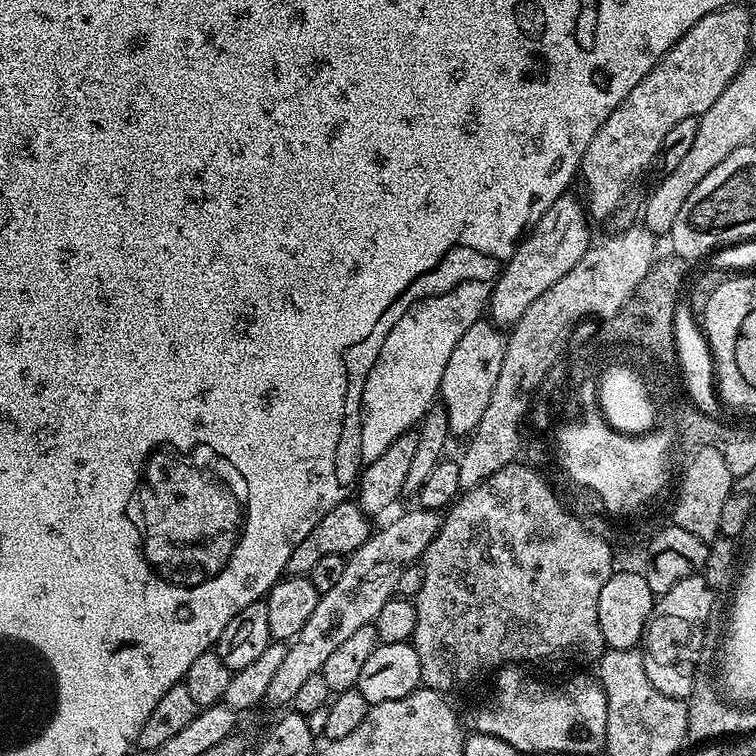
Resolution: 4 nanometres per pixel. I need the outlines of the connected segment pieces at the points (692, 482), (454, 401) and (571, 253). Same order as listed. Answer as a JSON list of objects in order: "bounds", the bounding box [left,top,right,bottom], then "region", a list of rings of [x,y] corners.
[{"bounds":[670,447,734,542],"region":[[[697,447],[692,454],[680,472],[680,481],[676,484],[676,501],[672,504],[670,520],[682,530],[694,534],[694,538],[711,542],[720,536],[722,506],[726,503],[726,498],[734,495],[734,478],[719,447]]]},{"bounds":[439,318,507,437],"region":[[[484,318],[477,320],[470,330],[466,330],[466,334],[462,334],[462,338],[458,338],[458,346],[454,346],[454,354],[450,354],[446,370],[442,370],[439,395],[448,415],[449,433],[453,437],[471,437],[478,422],[482,422],[482,414],[486,414],[490,394],[494,394],[494,385],[498,382],[498,373],[502,371],[507,345],[507,335]]]},{"bounds":[486,194,594,330],"region":[[[572,194],[559,196],[554,206],[550,206],[546,214],[542,214],[540,221],[532,225],[527,235],[517,244],[516,253],[504,265],[504,271],[492,288],[492,297],[488,299],[486,312],[493,325],[504,330],[511,329],[518,318],[526,314],[528,307],[539,296],[546,294],[546,290],[550,290],[554,282],[558,282],[558,278],[570,274],[570,270],[574,270],[574,266],[582,262],[594,237],[588,229],[590,217],[585,205],[577,200]]]}]

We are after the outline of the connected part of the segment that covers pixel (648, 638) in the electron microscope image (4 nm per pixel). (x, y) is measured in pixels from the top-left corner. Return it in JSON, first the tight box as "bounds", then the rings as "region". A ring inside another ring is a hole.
{"bounds":[639,574,715,700],"region":[[[703,574],[682,578],[682,582],[666,590],[666,594],[655,597],[639,643],[644,654],[646,678],[654,682],[654,690],[662,690],[662,694],[673,696],[675,700],[684,700],[692,695],[692,681],[696,678],[707,619],[714,600],[715,591]]]}

